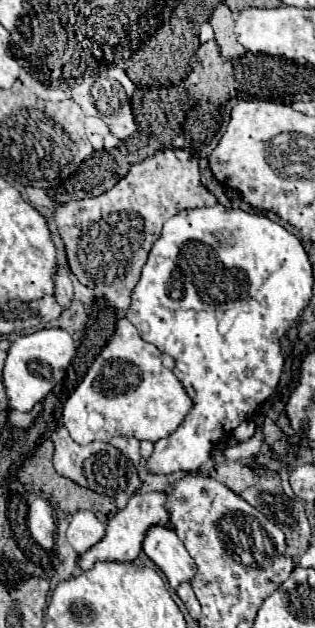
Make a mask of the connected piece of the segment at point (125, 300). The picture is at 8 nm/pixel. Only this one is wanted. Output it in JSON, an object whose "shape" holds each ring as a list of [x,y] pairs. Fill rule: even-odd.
{"shape":[[[161,150],[153,158],[133,164],[127,176],[105,194],[61,204],[55,210],[55,222],[67,248],[71,272],[79,282],[99,290],[111,306],[127,310],[141,268],[153,242],[161,236],[165,220],[187,208],[215,204],[215,196],[201,184],[197,160],[181,162],[173,150]]]}

